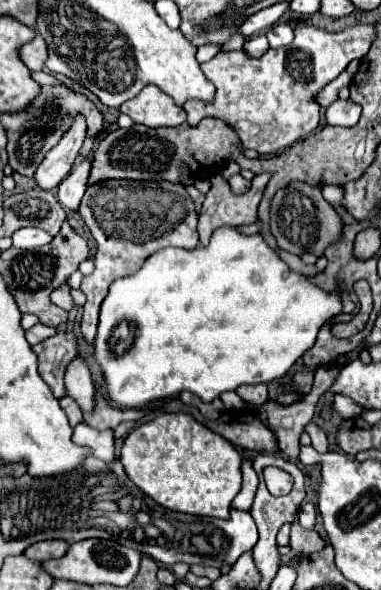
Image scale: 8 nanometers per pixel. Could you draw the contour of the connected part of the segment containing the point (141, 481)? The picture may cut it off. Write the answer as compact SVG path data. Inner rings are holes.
M177 412L177 414L159 414L155 420L141 424L135 428L125 440L121 448L121 464L125 466L127 476L155 502L161 506L197 514L197 516L213 516L213 518L229 518L229 508L233 498L241 490L241 454L233 444L225 438L209 430L207 426L199 424L191 414Z

